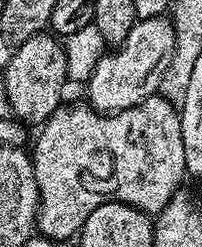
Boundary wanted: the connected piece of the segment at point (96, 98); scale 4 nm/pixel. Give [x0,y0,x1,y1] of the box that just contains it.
[86,16,176,113]

